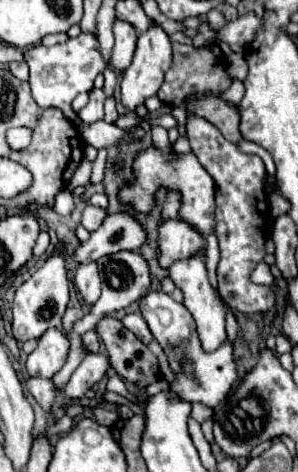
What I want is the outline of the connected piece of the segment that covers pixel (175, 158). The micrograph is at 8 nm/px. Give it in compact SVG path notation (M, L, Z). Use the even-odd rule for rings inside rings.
M148 147L140 153L136 153L132 163L132 175L134 179L118 189L118 201L122 205L128 205L136 213L150 213L156 207L156 191L158 189L170 189L180 193L180 211L178 219L186 221L188 225L194 225L202 237L208 237L214 227L214 179L208 175L208 171L200 165L200 161L194 157L194 153L166 153L158 147Z

